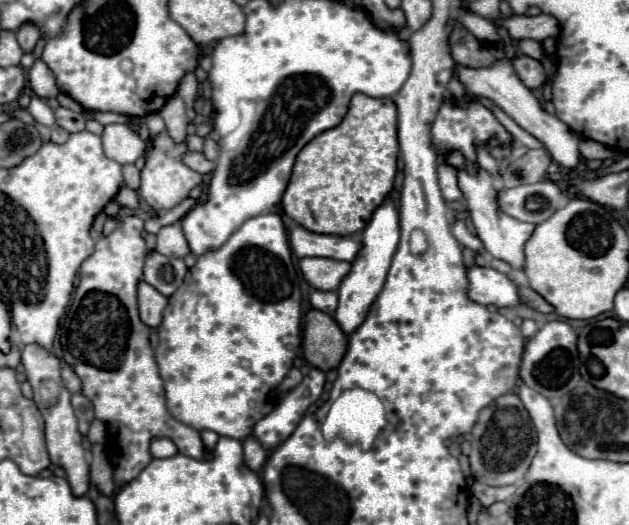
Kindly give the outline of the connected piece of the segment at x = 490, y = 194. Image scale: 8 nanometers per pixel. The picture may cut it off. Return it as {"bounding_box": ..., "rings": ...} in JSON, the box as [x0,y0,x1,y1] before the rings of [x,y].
{"bounding_box":[448,153,536,269],"rings":[[[450,153],[448,155],[448,163],[454,165],[458,169],[458,185],[464,193],[464,199],[466,199],[466,209],[470,211],[470,219],[472,219],[472,225],[476,229],[476,235],[480,237],[480,241],[484,243],[486,251],[496,257],[496,259],[502,259],[506,261],[510,267],[514,269],[522,269],[524,267],[524,243],[530,239],[532,231],[536,229],[536,225],[532,223],[522,223],[518,219],[512,219],[510,215],[502,213],[496,205],[496,189],[492,185],[492,177],[490,173],[486,173],[484,169],[478,171],[478,175],[468,175],[466,169],[464,169],[464,157],[460,153]]]}

